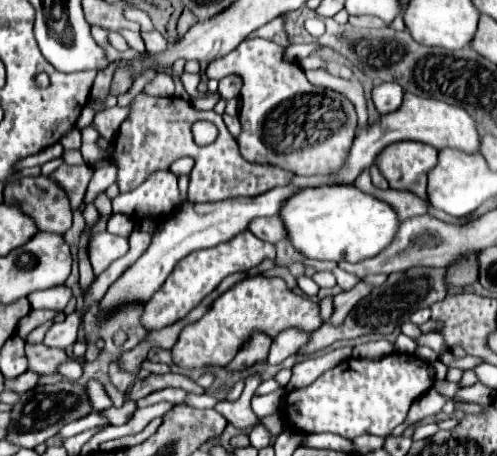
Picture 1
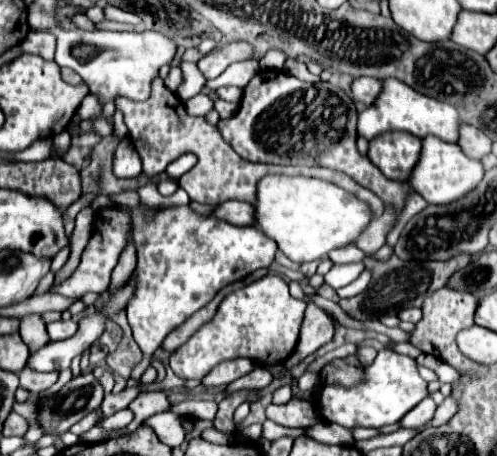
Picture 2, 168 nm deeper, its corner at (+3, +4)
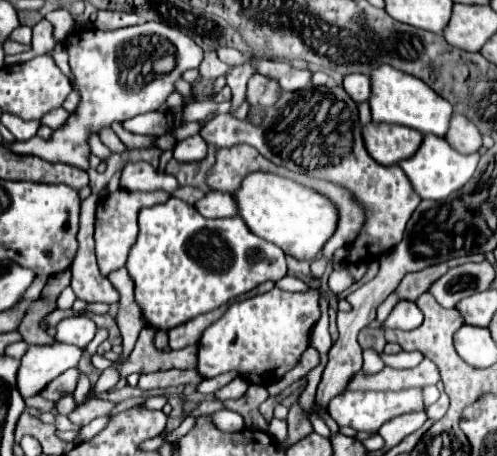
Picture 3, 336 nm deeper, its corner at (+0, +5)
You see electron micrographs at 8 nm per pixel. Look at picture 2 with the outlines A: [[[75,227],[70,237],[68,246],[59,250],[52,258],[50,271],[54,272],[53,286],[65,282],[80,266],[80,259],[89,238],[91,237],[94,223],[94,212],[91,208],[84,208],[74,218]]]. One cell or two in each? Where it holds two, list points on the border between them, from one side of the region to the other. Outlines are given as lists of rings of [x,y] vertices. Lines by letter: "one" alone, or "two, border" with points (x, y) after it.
A: two, border (70, 243), (67, 259), (54, 273)

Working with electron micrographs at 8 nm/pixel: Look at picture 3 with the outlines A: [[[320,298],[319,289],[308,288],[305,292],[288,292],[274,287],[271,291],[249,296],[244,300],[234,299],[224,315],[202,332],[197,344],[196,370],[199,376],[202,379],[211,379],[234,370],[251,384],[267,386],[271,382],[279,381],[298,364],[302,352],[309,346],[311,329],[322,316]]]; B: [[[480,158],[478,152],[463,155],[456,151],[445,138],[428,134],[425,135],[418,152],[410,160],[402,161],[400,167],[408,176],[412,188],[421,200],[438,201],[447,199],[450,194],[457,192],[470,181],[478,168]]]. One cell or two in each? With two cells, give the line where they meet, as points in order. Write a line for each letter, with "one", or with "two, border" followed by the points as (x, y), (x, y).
A: one
B: one

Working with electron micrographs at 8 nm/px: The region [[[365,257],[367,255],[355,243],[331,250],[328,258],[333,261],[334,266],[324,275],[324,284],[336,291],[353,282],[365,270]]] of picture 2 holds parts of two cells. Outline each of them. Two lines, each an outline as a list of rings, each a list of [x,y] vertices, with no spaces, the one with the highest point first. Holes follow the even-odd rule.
[[[355,243],[331,250],[331,253],[328,255],[328,258],[330,258],[334,264],[338,265],[363,262],[365,257],[367,257],[367,255],[365,255]]]
[[[363,262],[334,264],[331,270],[324,275],[324,284],[336,291],[338,288],[343,288],[343,286],[356,280],[363,270],[365,270]]]

